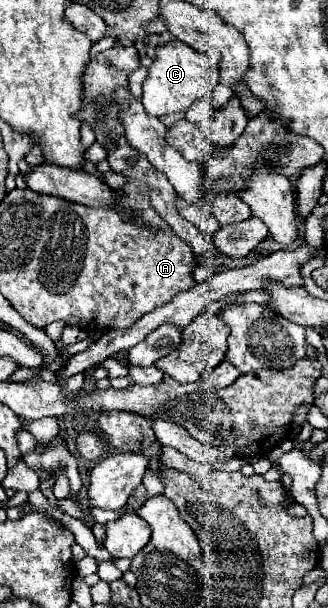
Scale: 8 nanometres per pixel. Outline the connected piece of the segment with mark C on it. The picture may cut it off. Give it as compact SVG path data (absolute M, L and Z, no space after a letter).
M171 41L157 47L157 59L149 67L149 77L143 83L141 103L149 115L163 117L179 111L187 111L195 101L207 99L213 87L219 83L219 63L215 57L205 55L183 41Z

